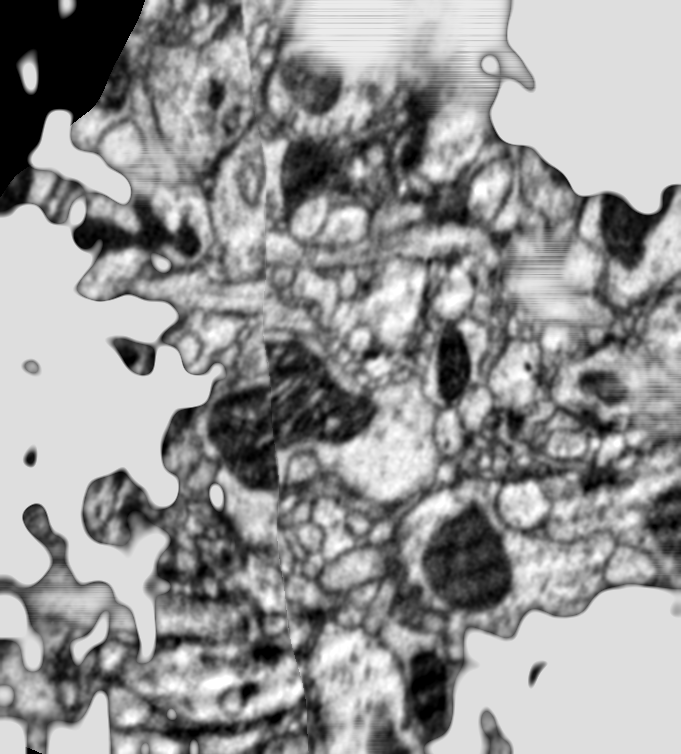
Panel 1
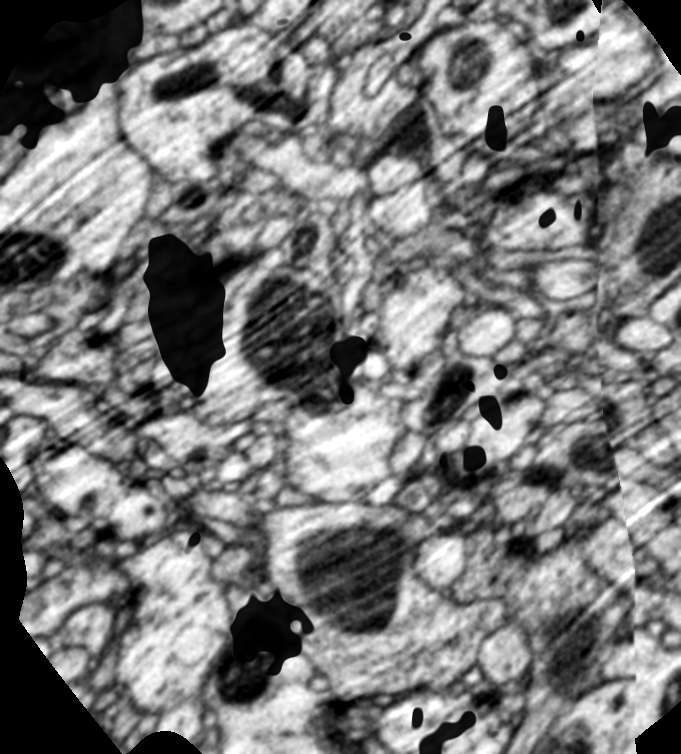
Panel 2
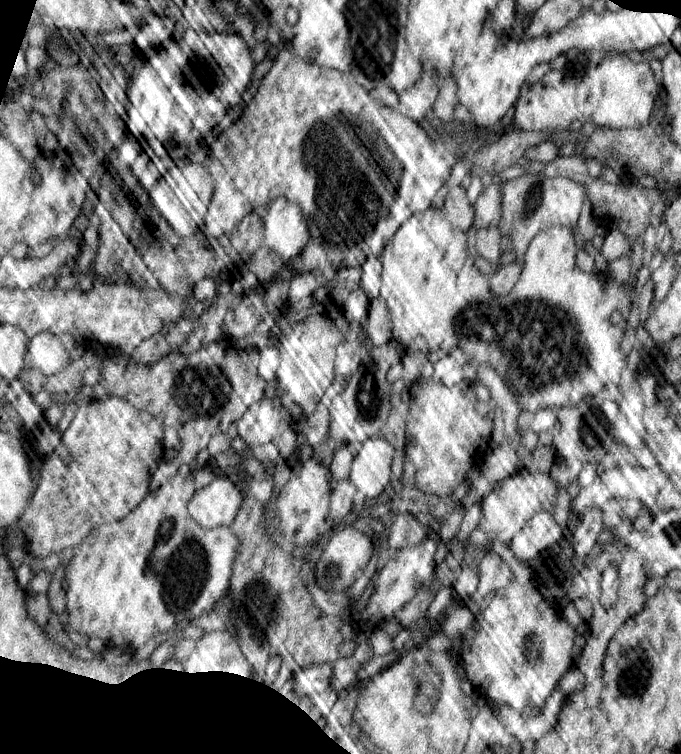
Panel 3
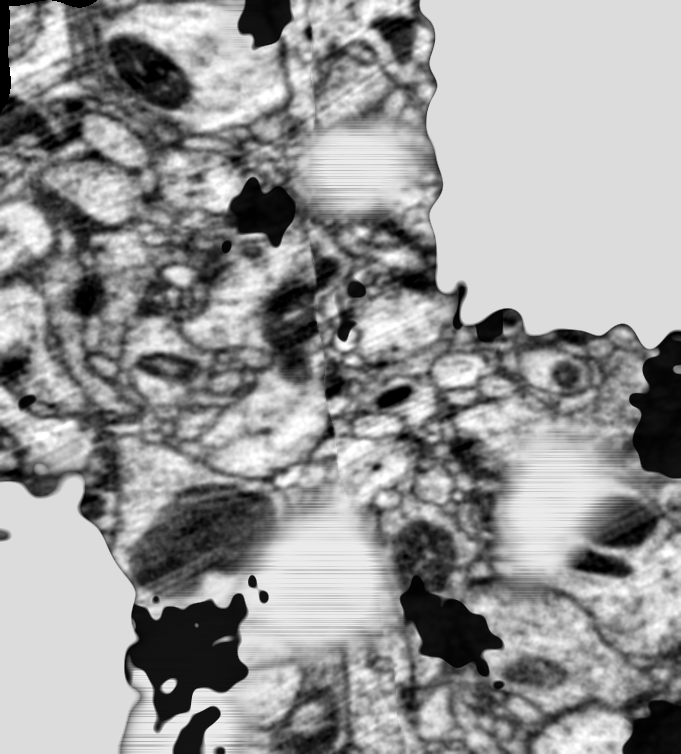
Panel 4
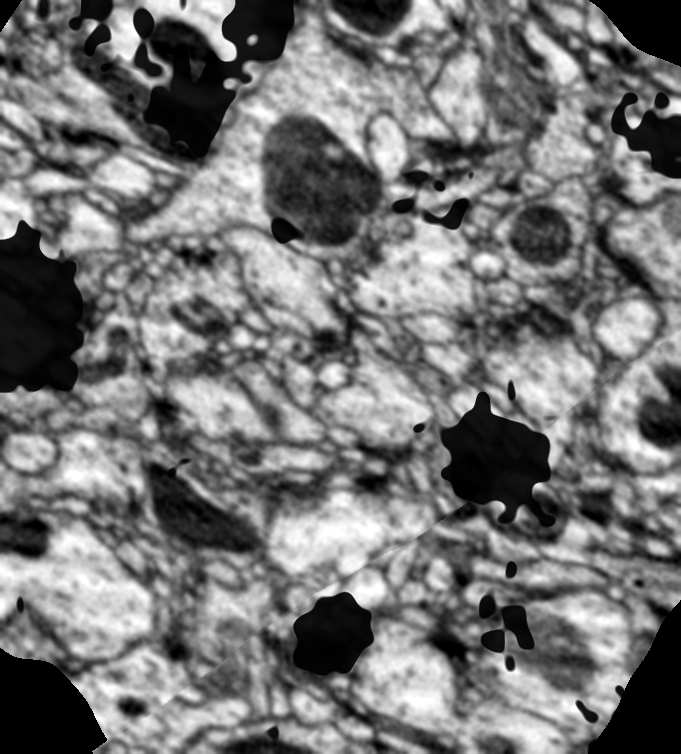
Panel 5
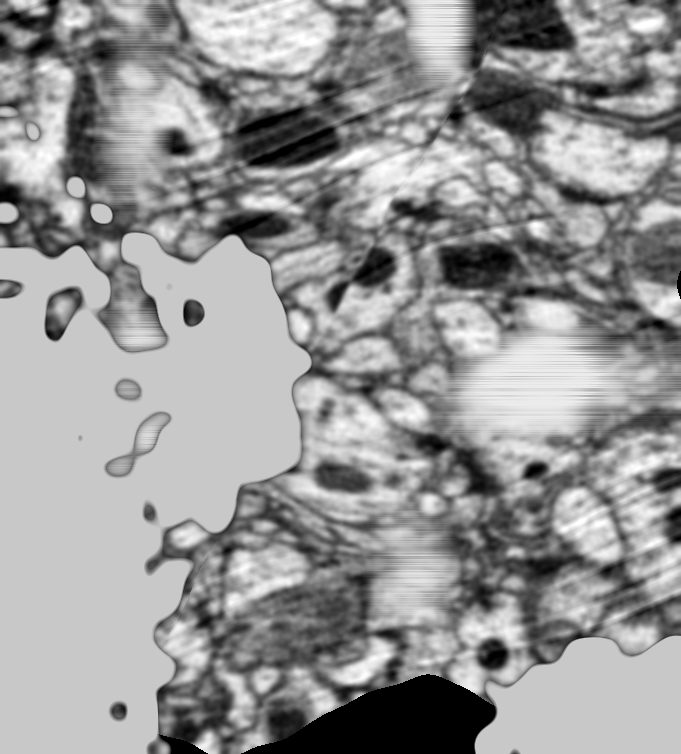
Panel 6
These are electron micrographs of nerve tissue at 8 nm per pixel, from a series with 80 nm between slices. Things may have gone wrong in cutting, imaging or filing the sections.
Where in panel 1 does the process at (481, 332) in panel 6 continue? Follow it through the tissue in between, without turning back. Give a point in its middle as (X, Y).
(454, 298)

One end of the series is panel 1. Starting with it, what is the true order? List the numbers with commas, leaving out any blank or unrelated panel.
1, 2, 3, 4, 5, 6

